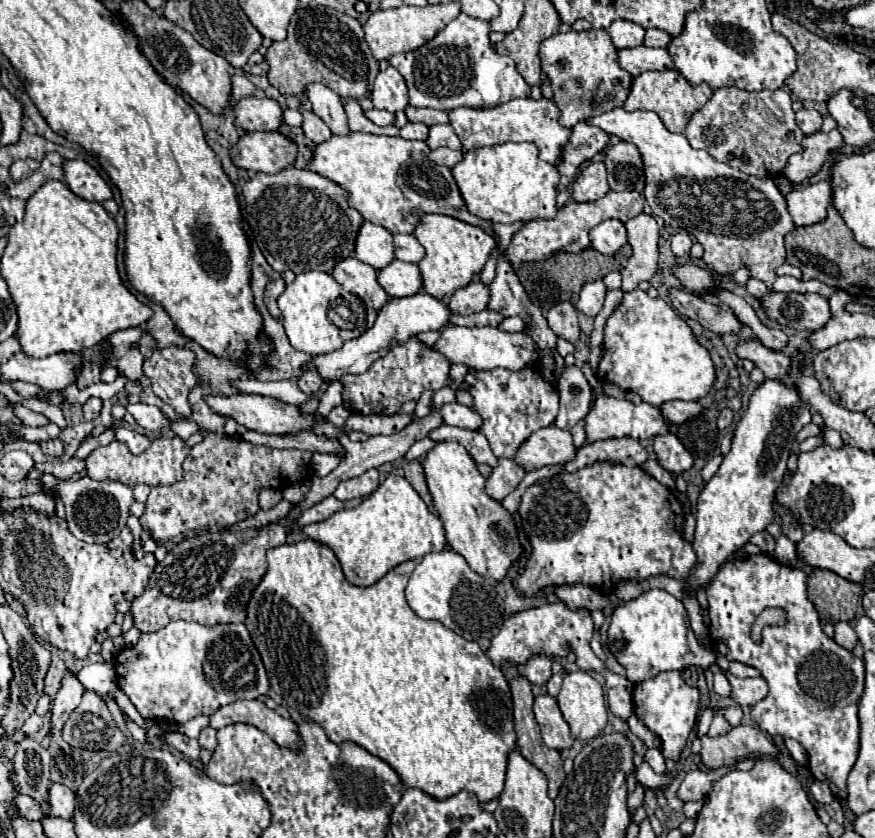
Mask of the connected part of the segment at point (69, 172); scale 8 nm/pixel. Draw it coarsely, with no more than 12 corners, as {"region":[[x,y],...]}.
{"region":[[82,159],[66,161],[68,187],[86,201],[112,199],[110,185]]}

